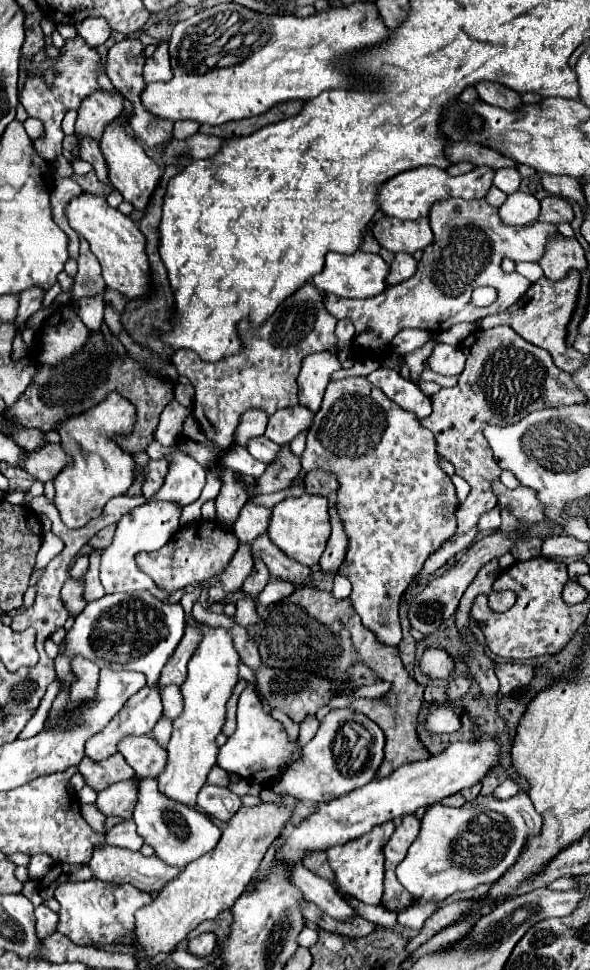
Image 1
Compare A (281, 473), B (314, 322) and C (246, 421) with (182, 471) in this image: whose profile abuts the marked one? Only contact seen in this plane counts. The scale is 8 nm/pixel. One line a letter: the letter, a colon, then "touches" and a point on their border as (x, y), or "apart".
A: apart
B: touches (190, 456)
C: apart

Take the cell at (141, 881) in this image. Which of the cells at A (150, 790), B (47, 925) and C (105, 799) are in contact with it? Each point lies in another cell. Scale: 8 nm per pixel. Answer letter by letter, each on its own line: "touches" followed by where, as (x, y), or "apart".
A: touches (166, 863)
B: apart
C: apart

